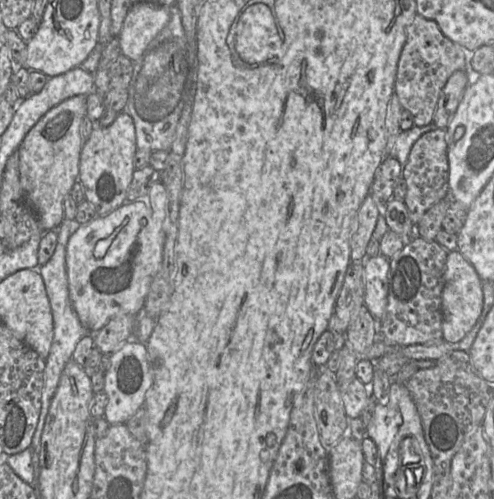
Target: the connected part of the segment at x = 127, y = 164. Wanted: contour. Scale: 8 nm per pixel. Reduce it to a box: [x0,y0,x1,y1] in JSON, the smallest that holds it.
[78,111,137,217]

